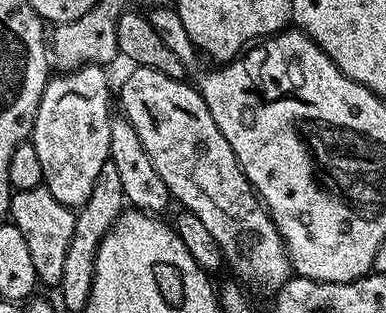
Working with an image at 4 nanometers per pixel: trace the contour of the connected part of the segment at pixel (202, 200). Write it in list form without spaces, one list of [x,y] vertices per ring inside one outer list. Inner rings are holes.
[[[133,66],[132,72],[124,79],[118,91],[118,107],[125,119],[134,125],[134,133],[138,133],[138,141],[142,141],[142,149],[154,161],[154,169],[158,169],[158,177],[166,181],[166,189],[173,200],[181,204],[183,210],[194,213],[206,225],[207,231],[218,241],[224,254],[227,270],[232,270],[237,280],[253,296],[275,296],[280,286],[293,278],[292,262],[288,259],[288,250],[284,248],[282,237],[274,225],[267,207],[260,201],[260,196],[250,185],[246,173],[238,165],[238,157],[234,157],[234,149],[222,137],[222,129],[214,125],[214,117],[210,117],[210,109],[195,86],[192,87],[184,79],[166,77],[166,73],[158,73],[154,69]]]

